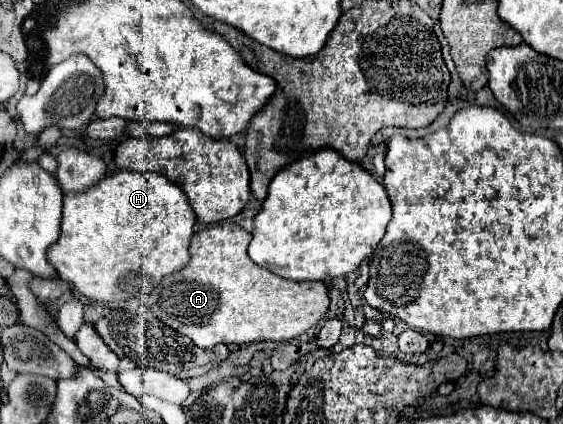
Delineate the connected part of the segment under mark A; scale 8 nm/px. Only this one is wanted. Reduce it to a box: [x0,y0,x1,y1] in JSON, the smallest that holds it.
[150,221,330,347]

